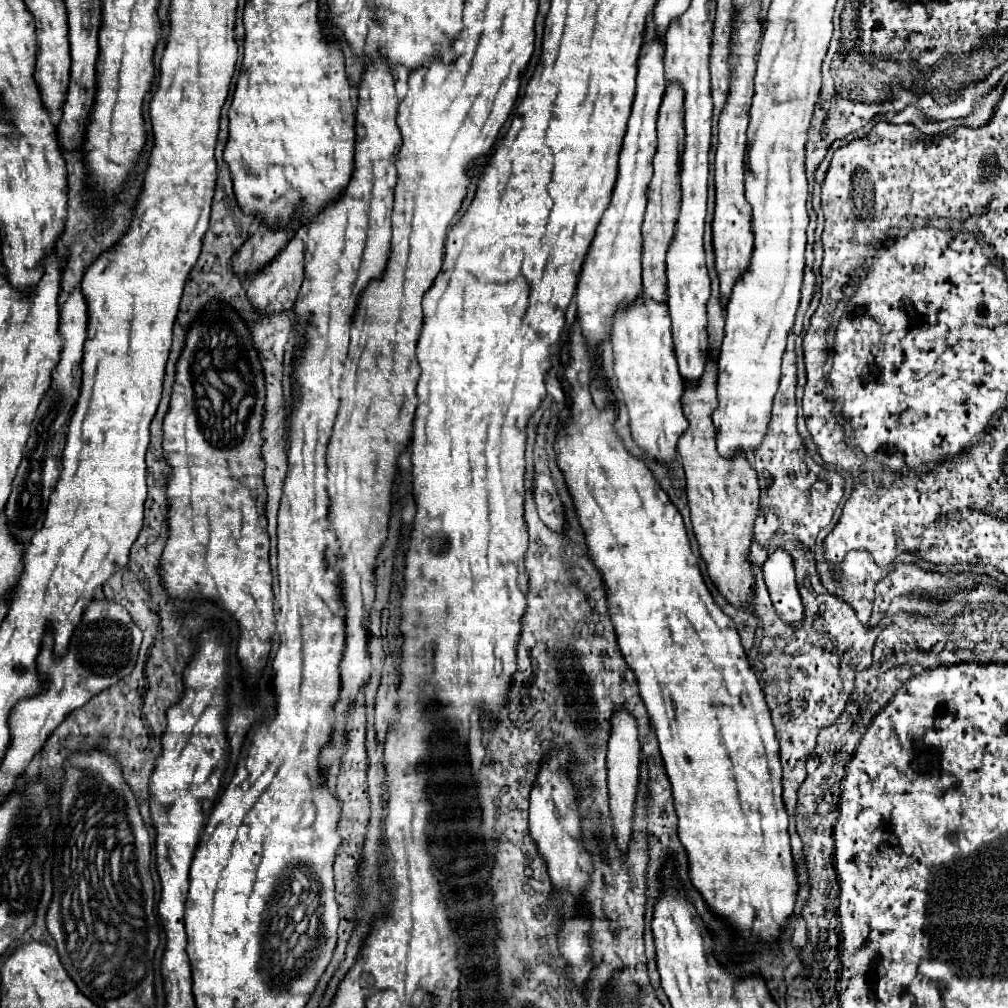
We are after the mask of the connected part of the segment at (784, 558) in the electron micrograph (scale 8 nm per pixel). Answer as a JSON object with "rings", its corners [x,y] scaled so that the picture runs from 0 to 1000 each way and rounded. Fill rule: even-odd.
{"rings":[[[769,546],[767,550],[763,550],[757,560],[757,573],[771,611],[783,621],[793,619],[799,607],[789,579],[787,556],[783,554],[783,550],[779,550],[779,546]]]}

